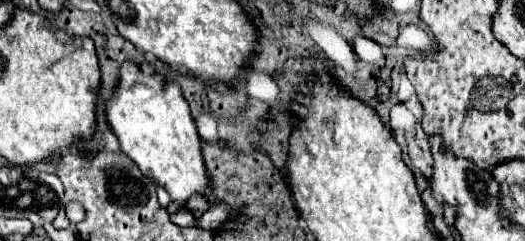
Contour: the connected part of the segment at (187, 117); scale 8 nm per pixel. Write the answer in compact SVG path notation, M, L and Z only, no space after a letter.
M125 61L119 69L113 97L105 103L105 113L121 151L137 163L145 177L165 187L173 201L187 203L191 195L207 195L209 179L201 155L201 139L175 79L159 73L145 75L137 63Z

